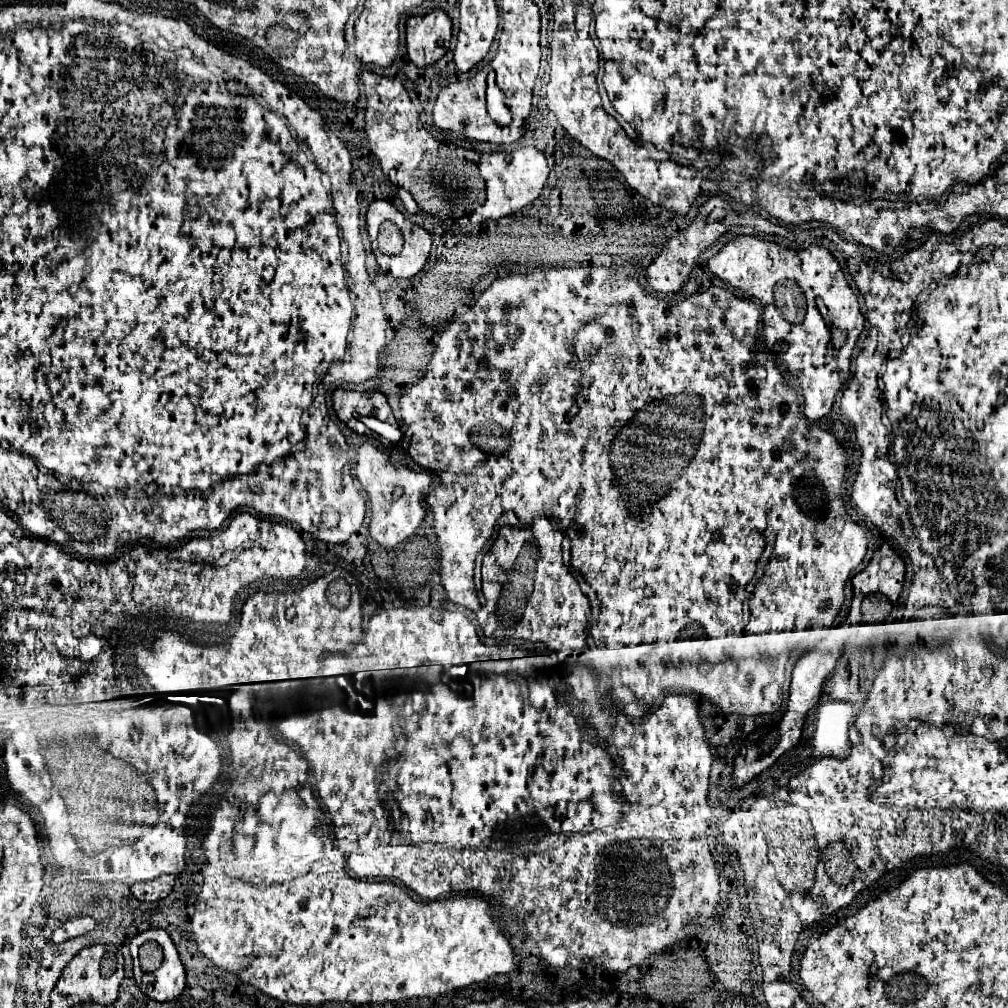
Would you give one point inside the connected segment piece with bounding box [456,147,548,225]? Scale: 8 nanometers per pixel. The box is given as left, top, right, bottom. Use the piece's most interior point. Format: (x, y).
(513, 179)

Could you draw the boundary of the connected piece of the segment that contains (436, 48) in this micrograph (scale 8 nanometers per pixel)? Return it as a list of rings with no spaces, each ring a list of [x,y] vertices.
[[[432,9],[426,15],[414,15],[406,23],[406,47],[410,59],[418,67],[426,67],[444,57],[450,45],[452,25],[442,9]]]

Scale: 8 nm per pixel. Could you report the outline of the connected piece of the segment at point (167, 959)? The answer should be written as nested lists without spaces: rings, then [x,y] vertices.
[[[148,929],[130,941],[132,957],[138,957],[138,949],[146,941],[156,941],[164,949],[164,961],[162,961],[160,969],[156,969],[152,973],[144,973],[140,969],[140,965],[136,965],[134,979],[136,979],[138,987],[142,989],[142,993],[146,993],[150,999],[172,1001],[186,987],[186,969],[180,961],[176,945],[164,929]]]

